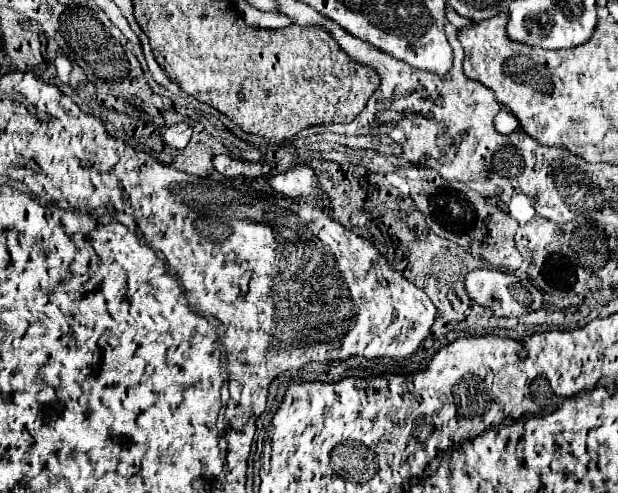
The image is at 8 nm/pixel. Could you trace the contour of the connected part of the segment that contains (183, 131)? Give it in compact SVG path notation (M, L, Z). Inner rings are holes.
M186 123L172 125L160 133L162 141L174 149L184 149L190 143L190 135L192 135L192 129Z

